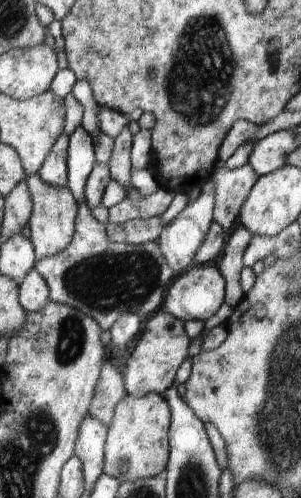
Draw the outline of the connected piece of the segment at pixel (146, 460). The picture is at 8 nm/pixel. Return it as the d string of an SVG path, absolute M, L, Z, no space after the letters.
M128 394L127 398L125 400L122 400L120 402L120 405L117 409L117 414L115 417L115 422L112 424L112 427L109 428L109 441L107 442L107 464L106 464L106 473L109 476L112 476L113 478L116 478L117 480L120 480L121 482L124 481L136 481L139 479L148 479L151 477L156 477L159 475L162 475L169 469L169 463L171 460L171 429L173 426L173 411L171 408L171 405L166 402L164 396L160 394L150 394L143 398L137 398L133 395Z

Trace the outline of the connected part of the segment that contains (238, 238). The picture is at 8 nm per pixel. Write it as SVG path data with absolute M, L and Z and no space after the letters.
M238 224L226 235L226 242L215 266L225 278L225 303L234 309L244 298L241 290L243 257L252 235L243 225Z

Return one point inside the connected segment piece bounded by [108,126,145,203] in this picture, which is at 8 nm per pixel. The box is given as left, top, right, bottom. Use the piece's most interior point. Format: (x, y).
(121, 163)

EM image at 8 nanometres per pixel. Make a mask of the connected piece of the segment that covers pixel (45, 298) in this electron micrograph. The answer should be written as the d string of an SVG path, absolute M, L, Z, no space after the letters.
M37 268L21 284L21 302L30 314L45 310L53 302L49 283Z

